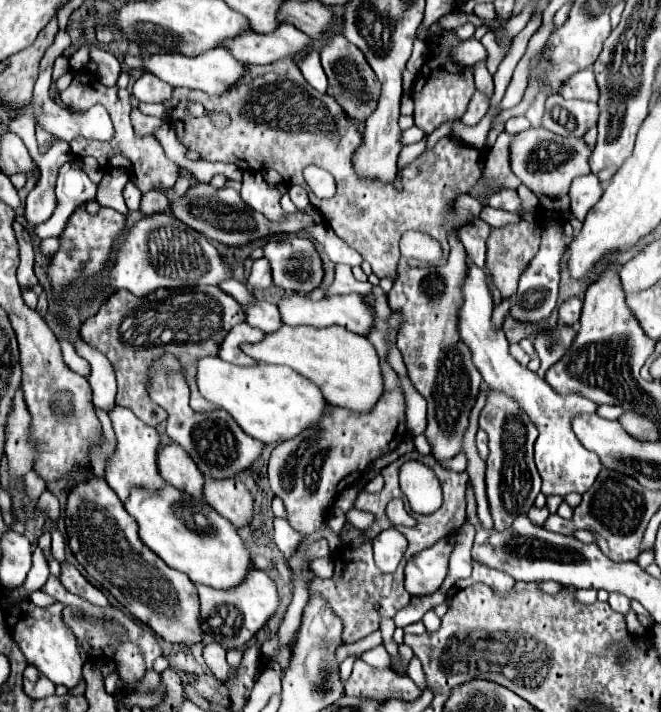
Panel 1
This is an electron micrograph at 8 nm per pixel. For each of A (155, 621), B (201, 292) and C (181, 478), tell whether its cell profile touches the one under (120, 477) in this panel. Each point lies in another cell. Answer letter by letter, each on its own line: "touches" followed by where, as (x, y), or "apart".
A: touches (113, 490)
B: touches (135, 415)
C: touches (156, 465)

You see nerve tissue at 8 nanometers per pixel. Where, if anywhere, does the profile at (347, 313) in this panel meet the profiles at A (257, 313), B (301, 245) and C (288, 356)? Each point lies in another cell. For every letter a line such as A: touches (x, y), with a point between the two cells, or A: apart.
A: touches (279, 314)
B: touches (296, 292)
C: touches (324, 326)

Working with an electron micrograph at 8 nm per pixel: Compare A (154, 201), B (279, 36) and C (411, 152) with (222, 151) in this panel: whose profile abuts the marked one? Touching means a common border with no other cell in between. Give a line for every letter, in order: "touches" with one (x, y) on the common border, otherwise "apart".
A: apart
B: touches (270, 63)
C: touches (412, 160)

